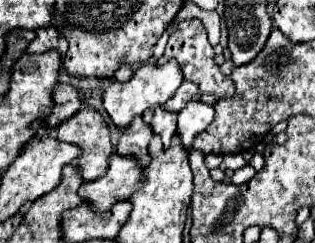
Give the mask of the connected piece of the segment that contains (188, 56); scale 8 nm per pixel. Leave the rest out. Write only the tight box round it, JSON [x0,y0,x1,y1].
[157,19,235,105]

